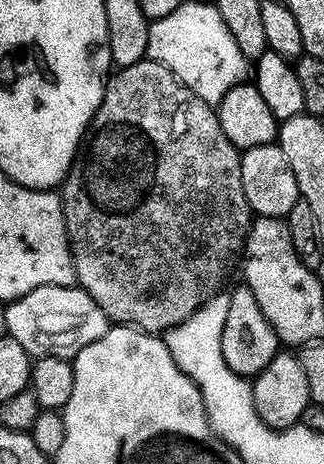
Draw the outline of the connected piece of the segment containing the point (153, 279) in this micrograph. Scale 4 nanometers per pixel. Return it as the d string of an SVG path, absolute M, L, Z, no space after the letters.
M146 57L140 63L118 68L106 80L103 99L95 111L95 119L115 119L115 123L105 124L95 136L90 136L91 148L88 149L87 155L80 154L76 158L67 170L67 178L61 184L63 220L67 230L67 242L71 245L71 259L75 262L75 277L78 286L87 291L89 297L97 301L97 305L101 305L112 324L137 327L148 333L165 333L168 328L185 322L193 312L204 310L207 304L203 303L209 302L218 293L219 286L227 275L227 262L238 251L240 254L244 250L253 212L247 204L241 185L241 151L231 144L229 137L225 137L216 108L212 104L201 101L201 97L189 90L164 63Z

